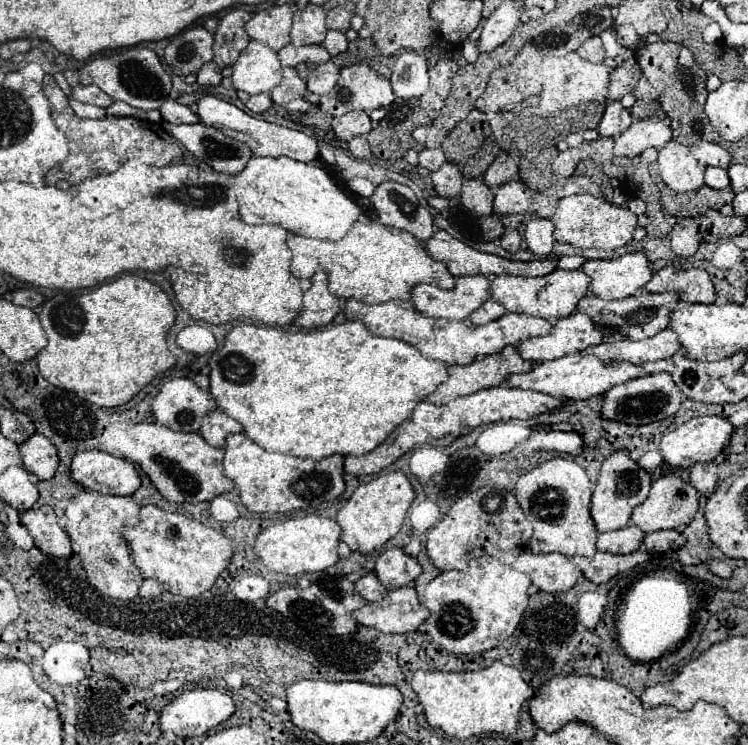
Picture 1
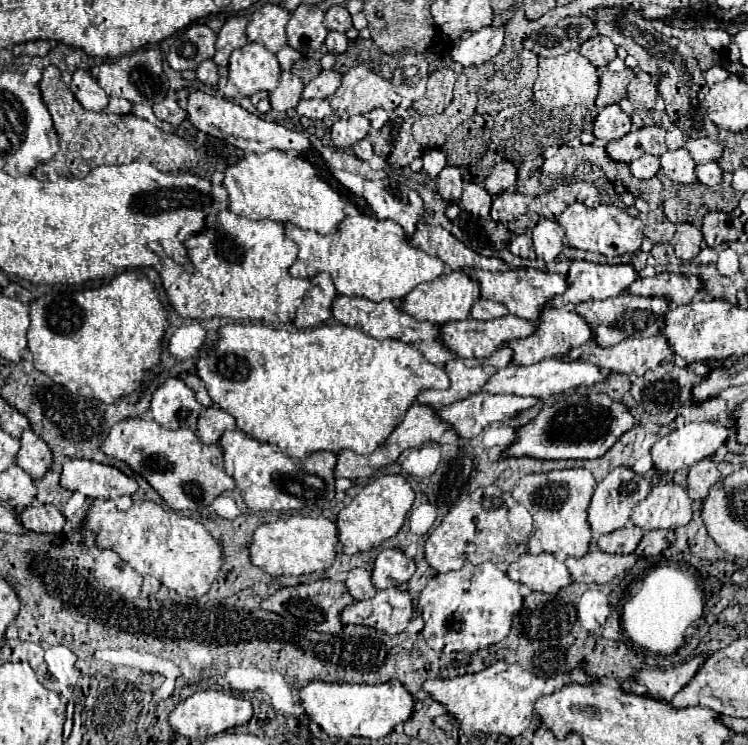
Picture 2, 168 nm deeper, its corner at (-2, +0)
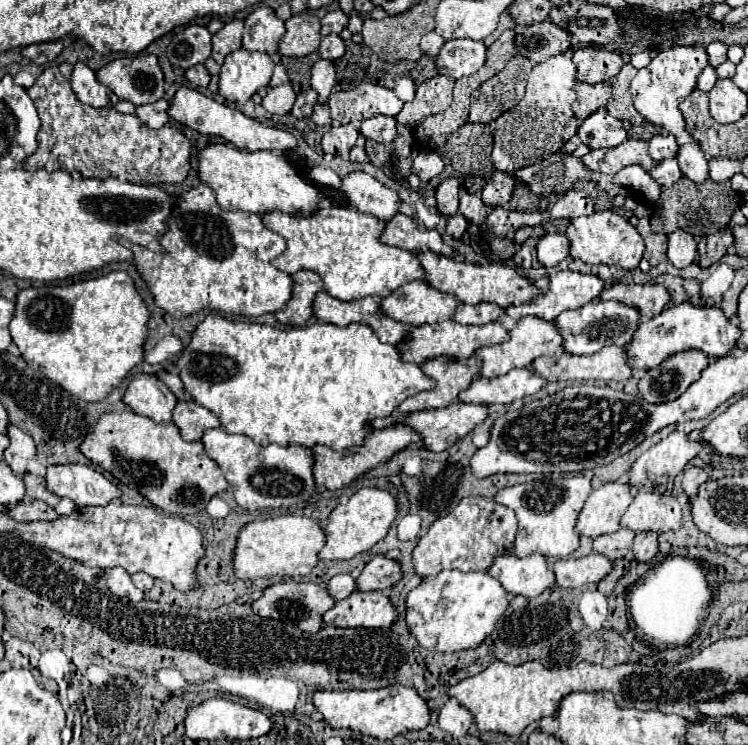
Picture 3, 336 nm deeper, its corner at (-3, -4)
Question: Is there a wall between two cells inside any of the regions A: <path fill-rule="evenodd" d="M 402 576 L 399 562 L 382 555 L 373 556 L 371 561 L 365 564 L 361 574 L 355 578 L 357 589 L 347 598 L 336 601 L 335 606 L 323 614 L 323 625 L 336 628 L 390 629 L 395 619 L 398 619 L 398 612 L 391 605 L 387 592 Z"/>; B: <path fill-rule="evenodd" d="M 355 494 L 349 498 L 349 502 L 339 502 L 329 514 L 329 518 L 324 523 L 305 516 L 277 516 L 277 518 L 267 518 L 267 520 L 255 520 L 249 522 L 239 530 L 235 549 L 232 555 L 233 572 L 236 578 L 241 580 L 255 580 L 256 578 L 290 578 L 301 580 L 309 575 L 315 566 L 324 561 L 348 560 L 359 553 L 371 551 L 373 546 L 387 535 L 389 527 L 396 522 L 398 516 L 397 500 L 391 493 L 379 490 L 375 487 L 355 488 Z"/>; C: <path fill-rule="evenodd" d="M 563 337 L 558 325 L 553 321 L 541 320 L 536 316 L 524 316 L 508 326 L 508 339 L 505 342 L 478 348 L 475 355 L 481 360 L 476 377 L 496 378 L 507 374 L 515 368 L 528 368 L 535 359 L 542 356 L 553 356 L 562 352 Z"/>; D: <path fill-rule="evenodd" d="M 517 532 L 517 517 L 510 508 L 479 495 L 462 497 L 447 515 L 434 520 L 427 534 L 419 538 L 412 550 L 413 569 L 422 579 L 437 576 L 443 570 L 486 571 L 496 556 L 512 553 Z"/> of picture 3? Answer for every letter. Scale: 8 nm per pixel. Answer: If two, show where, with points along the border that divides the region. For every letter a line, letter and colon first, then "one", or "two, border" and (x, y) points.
A: two, border (357, 589), (372, 590), (386, 592)
B: two, border (322, 524), (320, 529), (324, 534), (325, 540), (317, 555), (319, 561)
C: one
D: one

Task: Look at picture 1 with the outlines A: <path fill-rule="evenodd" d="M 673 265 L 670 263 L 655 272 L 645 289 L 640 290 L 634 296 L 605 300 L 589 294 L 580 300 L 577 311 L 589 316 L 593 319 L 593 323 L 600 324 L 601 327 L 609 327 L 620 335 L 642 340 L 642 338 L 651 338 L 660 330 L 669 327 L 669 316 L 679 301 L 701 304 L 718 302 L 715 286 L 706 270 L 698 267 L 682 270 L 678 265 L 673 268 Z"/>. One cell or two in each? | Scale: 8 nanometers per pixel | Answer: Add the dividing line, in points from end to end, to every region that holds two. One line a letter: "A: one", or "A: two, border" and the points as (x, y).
A: two, border (644, 289), (654, 292), (672, 290), (679, 296), (680, 300)

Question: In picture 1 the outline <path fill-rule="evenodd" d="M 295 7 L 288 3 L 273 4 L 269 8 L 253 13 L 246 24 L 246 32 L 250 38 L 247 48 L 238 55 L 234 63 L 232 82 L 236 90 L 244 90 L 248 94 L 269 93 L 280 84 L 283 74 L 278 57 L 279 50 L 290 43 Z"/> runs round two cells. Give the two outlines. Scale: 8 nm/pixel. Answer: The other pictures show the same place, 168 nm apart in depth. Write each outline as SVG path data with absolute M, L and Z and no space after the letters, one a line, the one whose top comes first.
M288 3L273 4L253 13L246 24L250 39L258 40L279 52L290 43L295 7Z
M250 39L234 63L232 82L248 94L269 93L280 84L283 74L278 53L258 40Z

